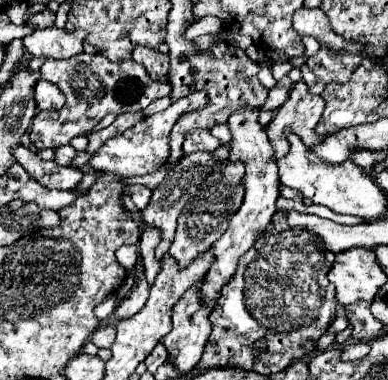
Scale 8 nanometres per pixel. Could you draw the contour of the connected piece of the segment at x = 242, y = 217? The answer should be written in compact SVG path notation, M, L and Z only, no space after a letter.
M243 106L241 110L235 110L227 124L231 128L231 142L229 142L229 158L227 160L239 160L245 164L245 174L241 178L241 184L245 188L245 198L237 214L233 214L229 228L223 232L223 236L209 248L209 252L215 256L213 264L201 278L199 296L203 304L209 304L217 298L219 290L233 278L237 270L239 258L253 246L253 242L263 234L263 230L269 226L273 214L277 212L275 200L279 196L279 176L277 176L277 164L273 160L273 150L267 140L267 126L259 122L261 108L249 108Z

